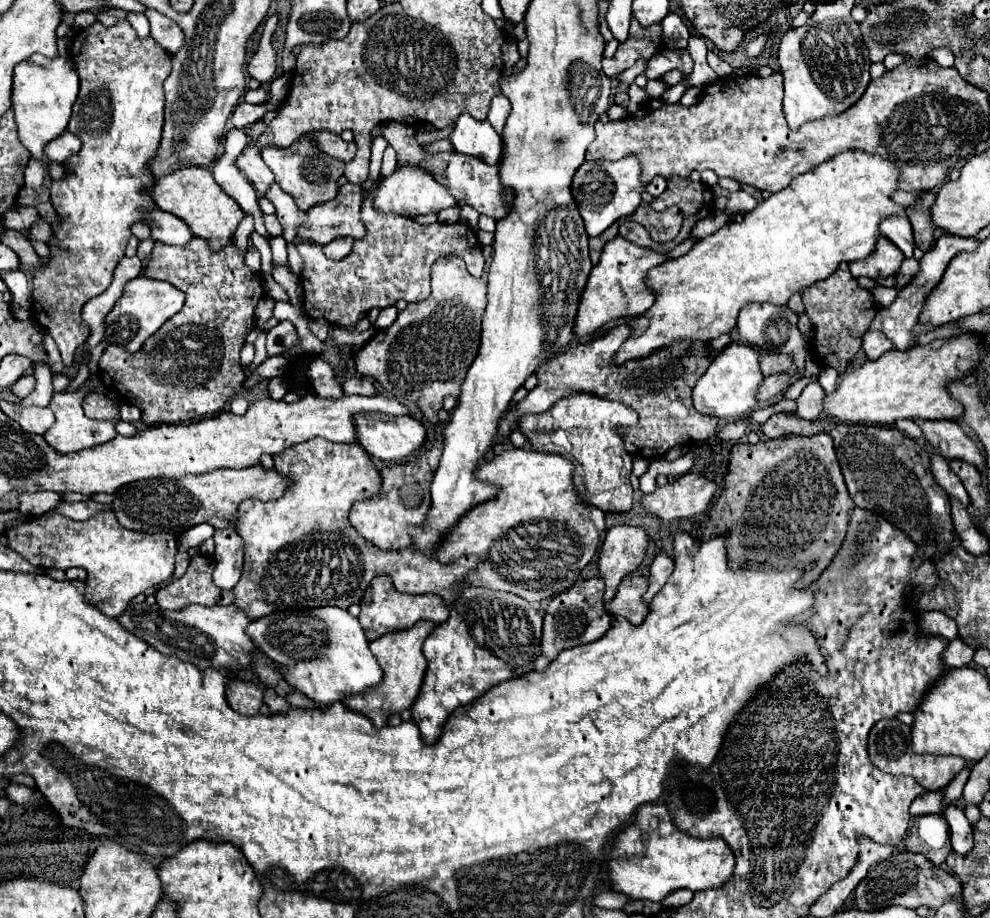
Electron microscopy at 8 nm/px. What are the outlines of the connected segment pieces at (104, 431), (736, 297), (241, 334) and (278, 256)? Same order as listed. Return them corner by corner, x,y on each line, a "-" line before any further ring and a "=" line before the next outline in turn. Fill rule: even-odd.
99,373
93,374
87,382
84,383
78,390
67,390
67,392
59,392
59,394
53,394
51,398
51,404
49,408
53,410
55,414
55,424
45,432
45,440
49,446
53,446
57,452
77,452
81,448
91,448
91,446
97,446
97,444
105,444
109,440
115,438
115,422
101,422
101,420
89,420
85,414
83,414
83,398
91,393
92,390
101,384
=
843,152
823,162
815,172
797,176
791,186
777,194
769,194
755,210
747,212
743,222
731,222
715,234
695,242
695,246
681,258
663,262
647,272
645,284
655,292
653,306
627,322
631,328
629,340
615,352
613,362
625,364
627,360
647,358
661,348
681,340
713,340
721,334
729,334
737,324
737,314
745,304
771,302
787,304
787,300
803,288
831,276
841,262
867,258
877,242
879,222
891,214
907,216
907,210
895,204
889,196
897,190
899,172
895,164
881,156
867,152
=
193,238
185,246
155,244
151,260
145,268
145,276
167,280
173,286
181,288
185,292
185,306
177,316
169,318
153,336
149,336
149,340
145,340
139,352
129,354
123,346
111,344
99,360
103,384
111,386
125,402
137,406
141,410
141,420
147,426
187,424
199,418
215,416
221,412
227,400
231,400
231,396
239,392
245,380
245,372
239,364
239,352
245,344
247,334
255,330
255,306
265,296
259,274
249,270
243,258
245,254
237,252
233,244
213,254
201,238
=
277,236
277,238
271,238
271,250
273,250
273,260
277,264
287,264
287,242

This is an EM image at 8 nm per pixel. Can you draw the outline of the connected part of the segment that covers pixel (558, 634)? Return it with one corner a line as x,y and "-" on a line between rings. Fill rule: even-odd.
589,578
585,582
573,584
569,590
565,590
563,594
555,596
549,602
543,620
543,640
541,640
543,656
553,660
565,648
589,644
607,634
611,626
611,616
605,614
603,610
603,592
605,592
605,582
601,578

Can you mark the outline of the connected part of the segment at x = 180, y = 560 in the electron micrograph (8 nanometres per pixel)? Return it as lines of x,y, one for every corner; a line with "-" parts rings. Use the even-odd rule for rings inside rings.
178,552
175,556
175,570
173,577
175,580
181,578
185,574
190,562
190,556
187,552

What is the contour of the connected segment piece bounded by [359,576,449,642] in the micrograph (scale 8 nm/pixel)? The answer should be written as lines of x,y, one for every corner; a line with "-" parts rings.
379,576
373,578
369,588
365,590
363,598
361,598
361,614
359,614
359,622
367,634
367,640
375,640
387,632
393,630
407,630
411,628
415,622
419,620
427,620
433,624
443,624
449,616
449,608
445,606
445,602
439,596
433,594
401,594
393,588
389,576

